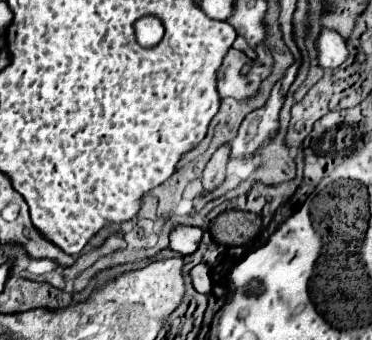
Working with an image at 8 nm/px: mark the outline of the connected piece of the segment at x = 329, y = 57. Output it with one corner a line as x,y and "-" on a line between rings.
331,29
321,31
317,47
319,47
319,65
329,71
341,67
349,55
345,39
341,39
341,35
337,35
337,31

